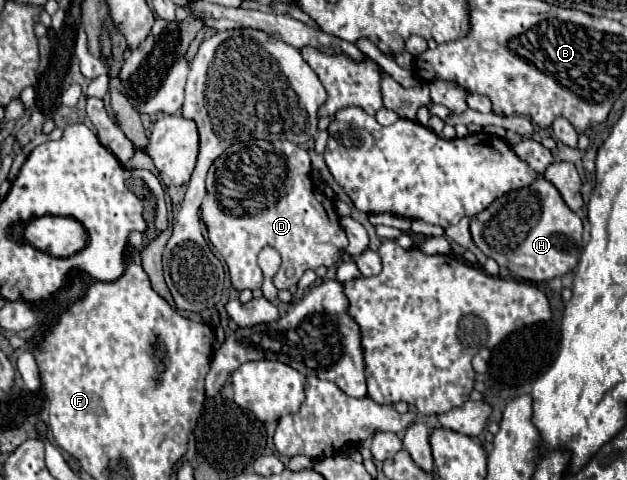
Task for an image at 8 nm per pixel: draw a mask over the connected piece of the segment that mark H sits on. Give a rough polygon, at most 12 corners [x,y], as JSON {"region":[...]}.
{"region":[[542,175],[470,221],[532,283],[570,273],[582,219]]}

